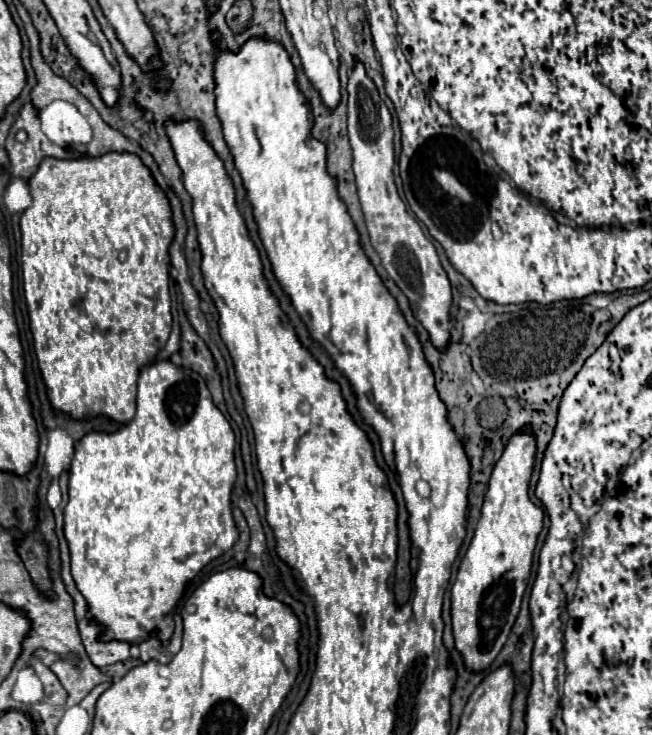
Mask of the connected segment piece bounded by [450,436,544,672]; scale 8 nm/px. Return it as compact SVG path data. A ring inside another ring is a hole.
M512 436L504 456L492 470L482 516L452 586L450 616L454 646L462 654L470 672L490 668L500 654L518 616L526 582L530 578L536 538L544 520L544 512L528 498L534 454L536 440L532 440L532 436Z

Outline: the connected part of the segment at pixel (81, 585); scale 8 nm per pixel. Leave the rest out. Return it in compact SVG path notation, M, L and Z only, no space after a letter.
M156 362L140 372L136 406L134 420L118 432L90 432L76 444L68 482L70 500L64 508L64 536L70 548L72 578L88 602L88 618L102 628L98 640L140 644L156 632L166 646L174 632L172 616L184 586L238 540L230 508L236 440L228 420L212 404L204 378L170 362Z

